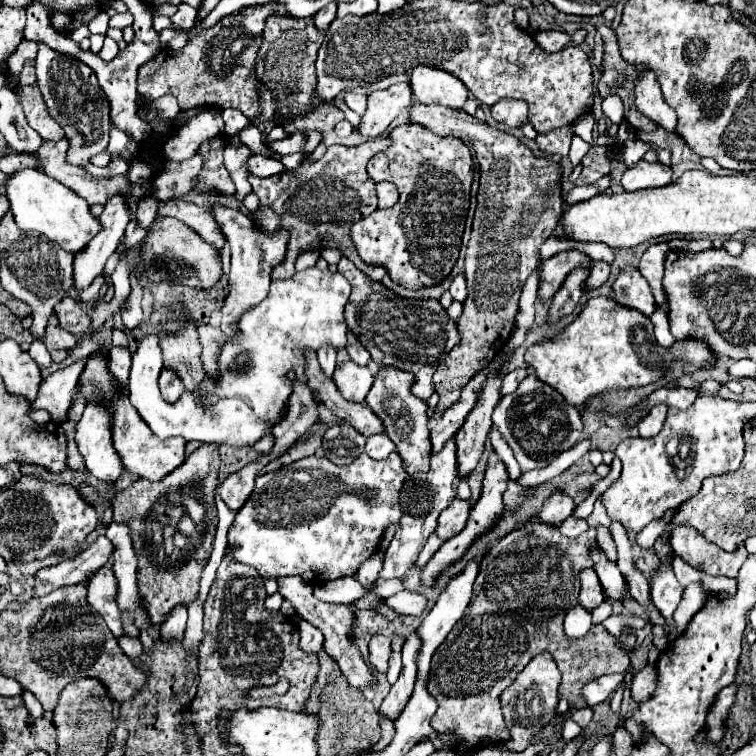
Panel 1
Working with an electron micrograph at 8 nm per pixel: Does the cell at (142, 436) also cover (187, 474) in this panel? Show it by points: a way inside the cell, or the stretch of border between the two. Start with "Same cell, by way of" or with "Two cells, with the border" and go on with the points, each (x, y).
Two cells, with the border (140, 478), (150, 481), (162, 480), (171, 472), (179, 469), (181, 464), (185, 463), (188, 452)

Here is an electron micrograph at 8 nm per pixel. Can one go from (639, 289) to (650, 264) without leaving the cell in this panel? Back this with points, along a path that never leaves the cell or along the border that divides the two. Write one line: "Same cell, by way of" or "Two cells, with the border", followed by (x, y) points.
Two cells, with the border (638, 268), (643, 278), (647, 280), (652, 288), (656, 307)

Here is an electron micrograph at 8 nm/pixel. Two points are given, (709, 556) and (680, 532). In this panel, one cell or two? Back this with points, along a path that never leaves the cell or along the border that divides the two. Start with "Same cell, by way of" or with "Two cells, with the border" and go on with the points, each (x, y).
Same cell, by way of (690, 538)

